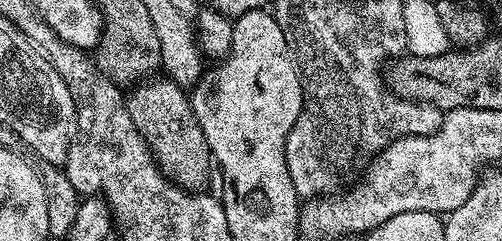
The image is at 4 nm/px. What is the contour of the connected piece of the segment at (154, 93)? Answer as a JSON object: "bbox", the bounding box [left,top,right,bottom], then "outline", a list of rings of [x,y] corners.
{"bbox":[126,79,213,191],"outline":[[[147,79],[136,84],[136,89],[126,94],[127,111],[135,124],[135,130],[147,140],[159,168],[175,184],[192,191],[206,190],[211,169],[213,173],[213,158],[209,143],[195,121],[188,94],[183,94],[184,86],[174,80],[151,80],[155,79]]]}

